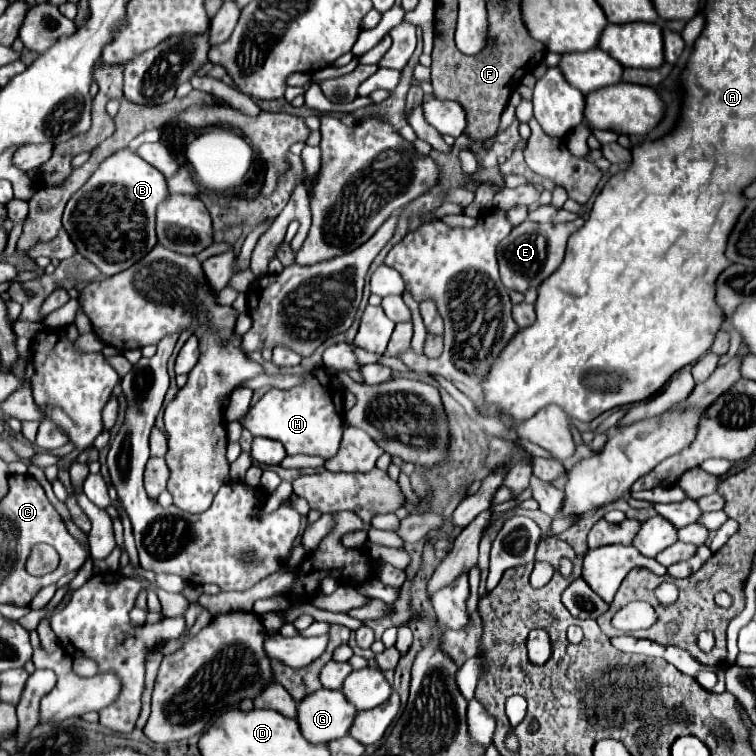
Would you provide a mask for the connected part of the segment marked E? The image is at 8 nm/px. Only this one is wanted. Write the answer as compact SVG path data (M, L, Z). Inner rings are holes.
M579 217L565 225L535 225L531 221L523 221L521 225L513 227L509 237L501 241L497 253L503 285L521 293L525 293L529 287L539 287L541 281L547 279L561 265L565 255L565 239L569 239L577 229L581 229L583 223L583 217Z

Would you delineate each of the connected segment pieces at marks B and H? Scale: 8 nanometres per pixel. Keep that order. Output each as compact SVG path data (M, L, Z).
M123 149L121 153L113 153L107 161L103 161L89 177L89 181L77 193L73 193L63 211L63 229L69 233L77 251L89 259L103 275L111 277L141 261L157 245L155 211L167 197L169 189L163 173L159 173L153 165L147 165L147 161L137 157L131 149Z
M313 369L307 373L307 383L301 387L289 391L267 391L239 421L255 437L281 441L287 449L287 455L319 455L323 459L331 459L339 451L343 437L343 387L335 379L333 389L331 375L325 369Z

